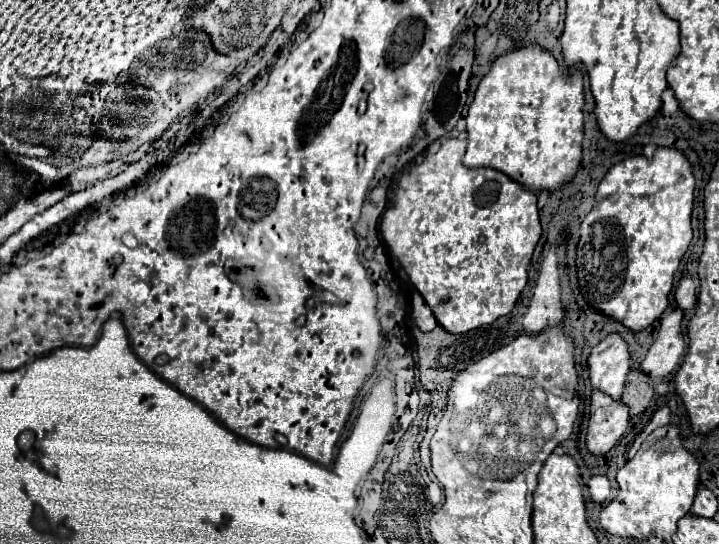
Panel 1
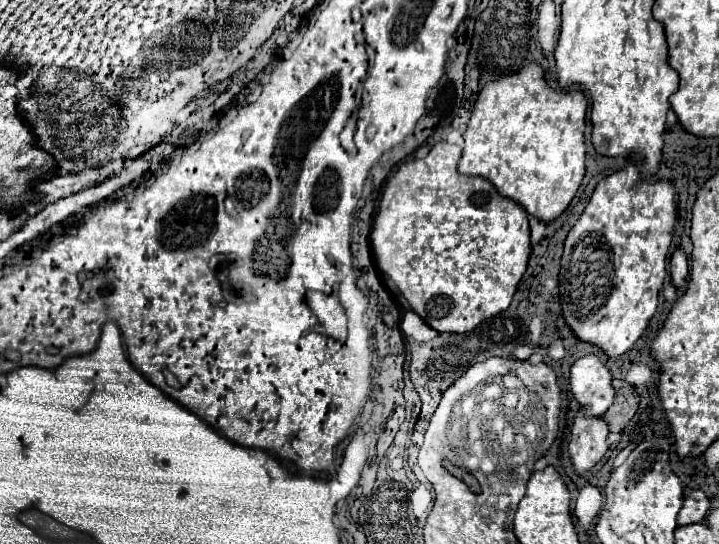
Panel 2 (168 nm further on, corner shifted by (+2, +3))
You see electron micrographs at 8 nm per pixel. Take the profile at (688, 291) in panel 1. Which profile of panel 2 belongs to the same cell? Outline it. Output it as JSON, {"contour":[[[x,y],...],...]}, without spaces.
{"contour":[[[678,247],[672,253],[672,259],[670,259],[670,275],[672,275],[672,281],[674,281],[676,287],[682,287],[684,285],[686,275],[688,275],[688,259],[686,259],[682,247]]]}

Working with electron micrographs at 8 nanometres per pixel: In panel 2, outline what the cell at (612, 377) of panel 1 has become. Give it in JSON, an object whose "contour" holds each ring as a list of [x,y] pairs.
{"contour":[[[586,355],[582,359],[578,359],[572,369],[570,369],[570,391],[574,395],[574,399],[580,403],[580,407],[584,407],[586,417],[602,417],[606,413],[606,409],[612,405],[614,401],[614,389],[612,389],[612,375],[606,369],[606,365],[596,357],[596,355]]]}

